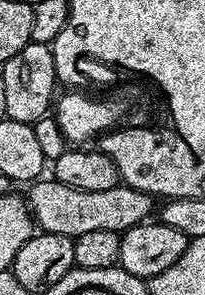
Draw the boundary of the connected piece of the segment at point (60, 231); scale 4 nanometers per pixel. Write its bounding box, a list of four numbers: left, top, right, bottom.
[29,179,157,239]

